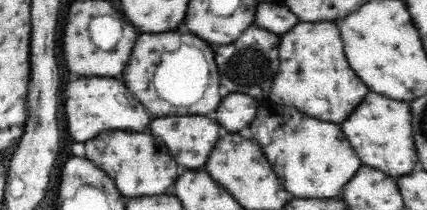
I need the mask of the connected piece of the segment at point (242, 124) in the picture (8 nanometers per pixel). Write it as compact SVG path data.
M226 93L221 106L217 108L214 116L221 126L231 132L249 128L257 116L257 108L262 101L241 93Z

